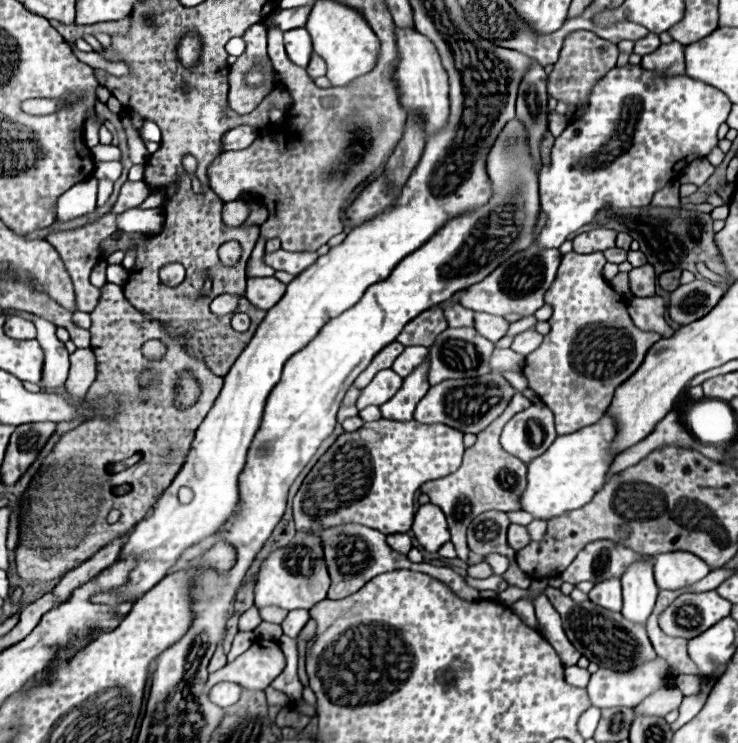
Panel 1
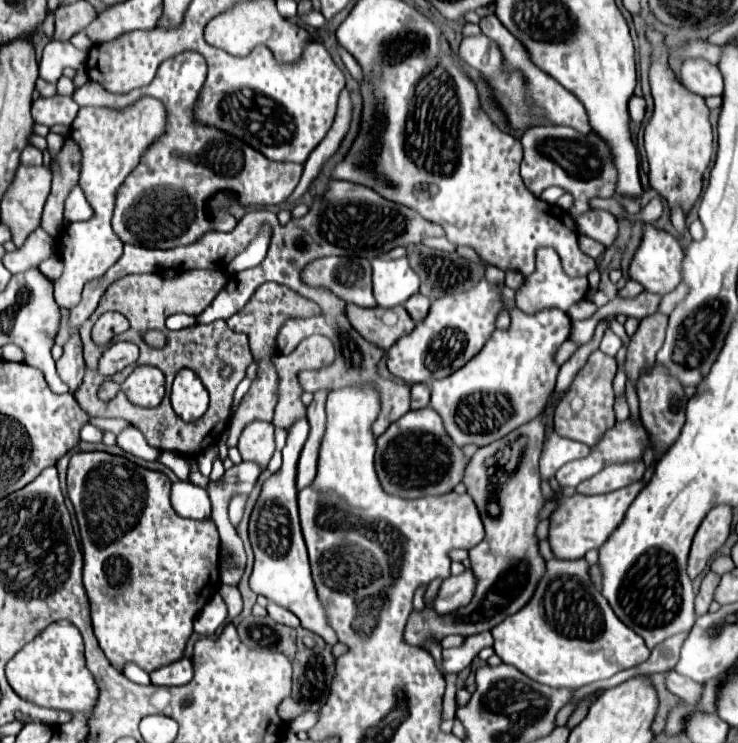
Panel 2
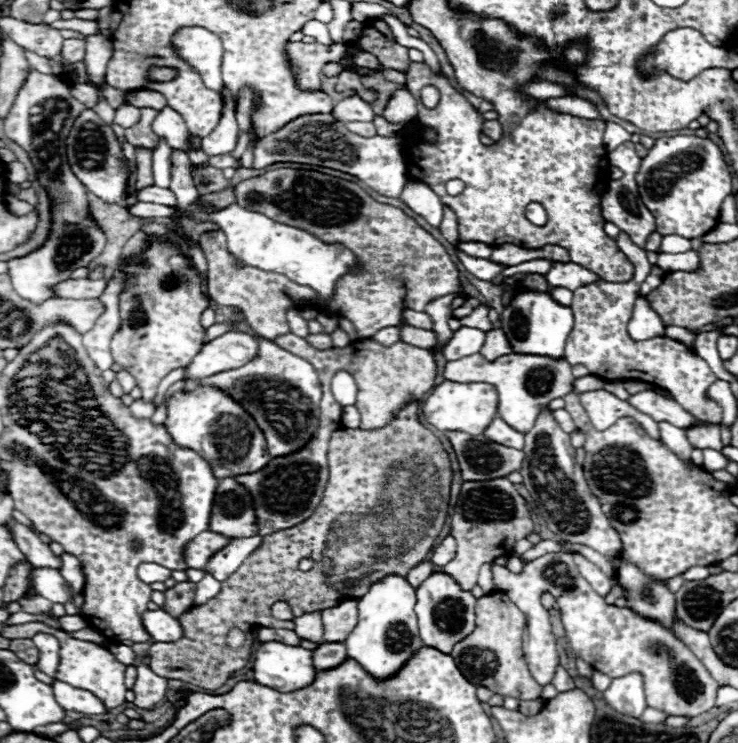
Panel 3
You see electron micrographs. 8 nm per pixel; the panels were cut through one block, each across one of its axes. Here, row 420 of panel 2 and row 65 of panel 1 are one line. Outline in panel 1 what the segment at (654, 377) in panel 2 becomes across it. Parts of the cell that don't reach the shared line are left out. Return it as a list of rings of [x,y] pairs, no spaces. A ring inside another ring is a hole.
[[[670,42],[670,44],[660,44],[658,50],[652,54],[646,54],[642,58],[642,68],[654,70],[658,74],[684,74],[684,46],[680,42]]]

